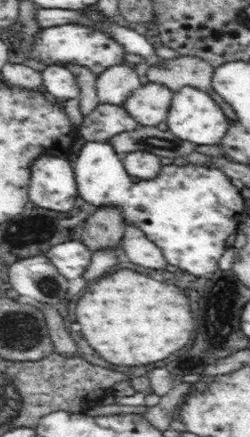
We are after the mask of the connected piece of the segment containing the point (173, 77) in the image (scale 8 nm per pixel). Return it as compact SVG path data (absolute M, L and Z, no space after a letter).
M180 55L166 60L162 66L150 66L146 71L148 82L163 84L174 92L183 86L192 86L203 91L212 87L215 67L200 57Z

